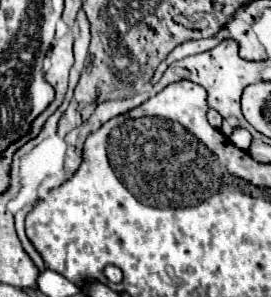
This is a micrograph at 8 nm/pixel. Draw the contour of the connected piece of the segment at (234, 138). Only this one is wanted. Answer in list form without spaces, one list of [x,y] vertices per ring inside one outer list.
[[[238,127],[238,129],[234,129],[234,131],[230,133],[228,139],[230,139],[230,143],[234,143],[238,149],[244,149],[244,151],[246,151],[248,145],[250,145],[250,141],[252,141],[252,135],[250,135],[246,129],[240,129],[240,127]]]

